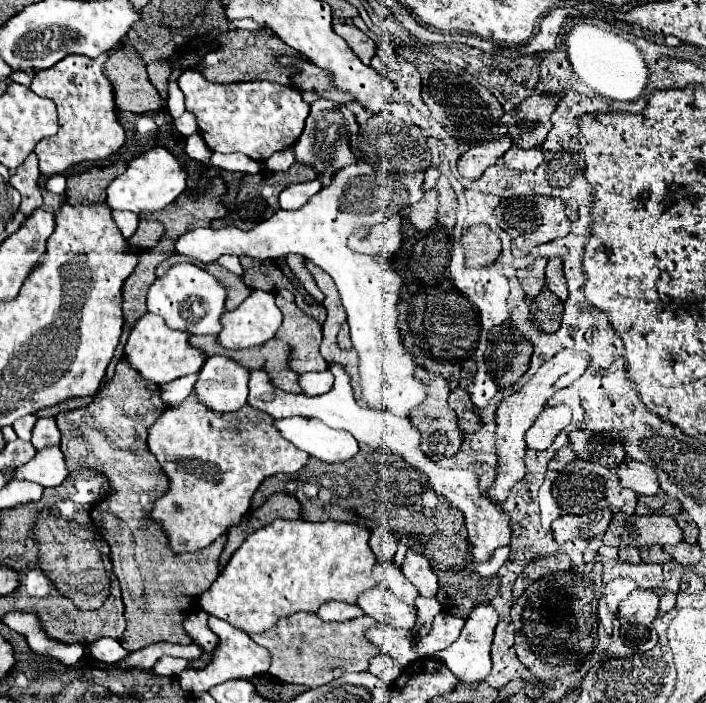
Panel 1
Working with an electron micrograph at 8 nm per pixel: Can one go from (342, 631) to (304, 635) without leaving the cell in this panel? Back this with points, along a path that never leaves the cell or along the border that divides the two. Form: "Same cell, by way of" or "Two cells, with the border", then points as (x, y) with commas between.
Same cell, by way of (323, 641)

